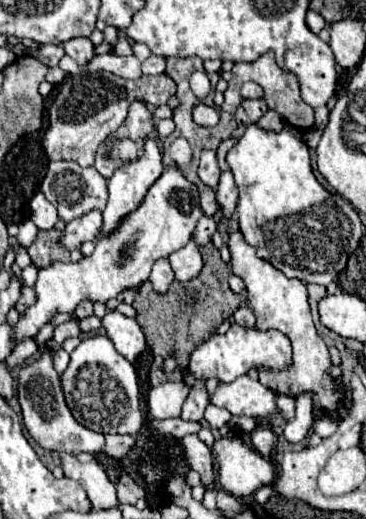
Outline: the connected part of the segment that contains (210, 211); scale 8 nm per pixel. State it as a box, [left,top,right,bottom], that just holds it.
[187,173,219,215]

